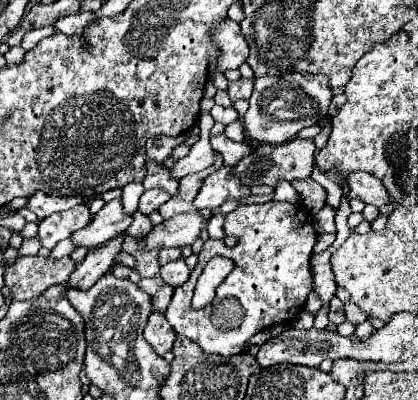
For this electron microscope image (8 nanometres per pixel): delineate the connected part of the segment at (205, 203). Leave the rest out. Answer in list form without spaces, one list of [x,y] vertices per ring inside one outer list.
[[[221,167],[203,181],[203,187],[199,189],[199,195],[193,201],[197,209],[215,211],[223,201],[241,199],[251,194],[250,188],[241,185],[237,177],[227,177],[227,171],[227,167]]]

